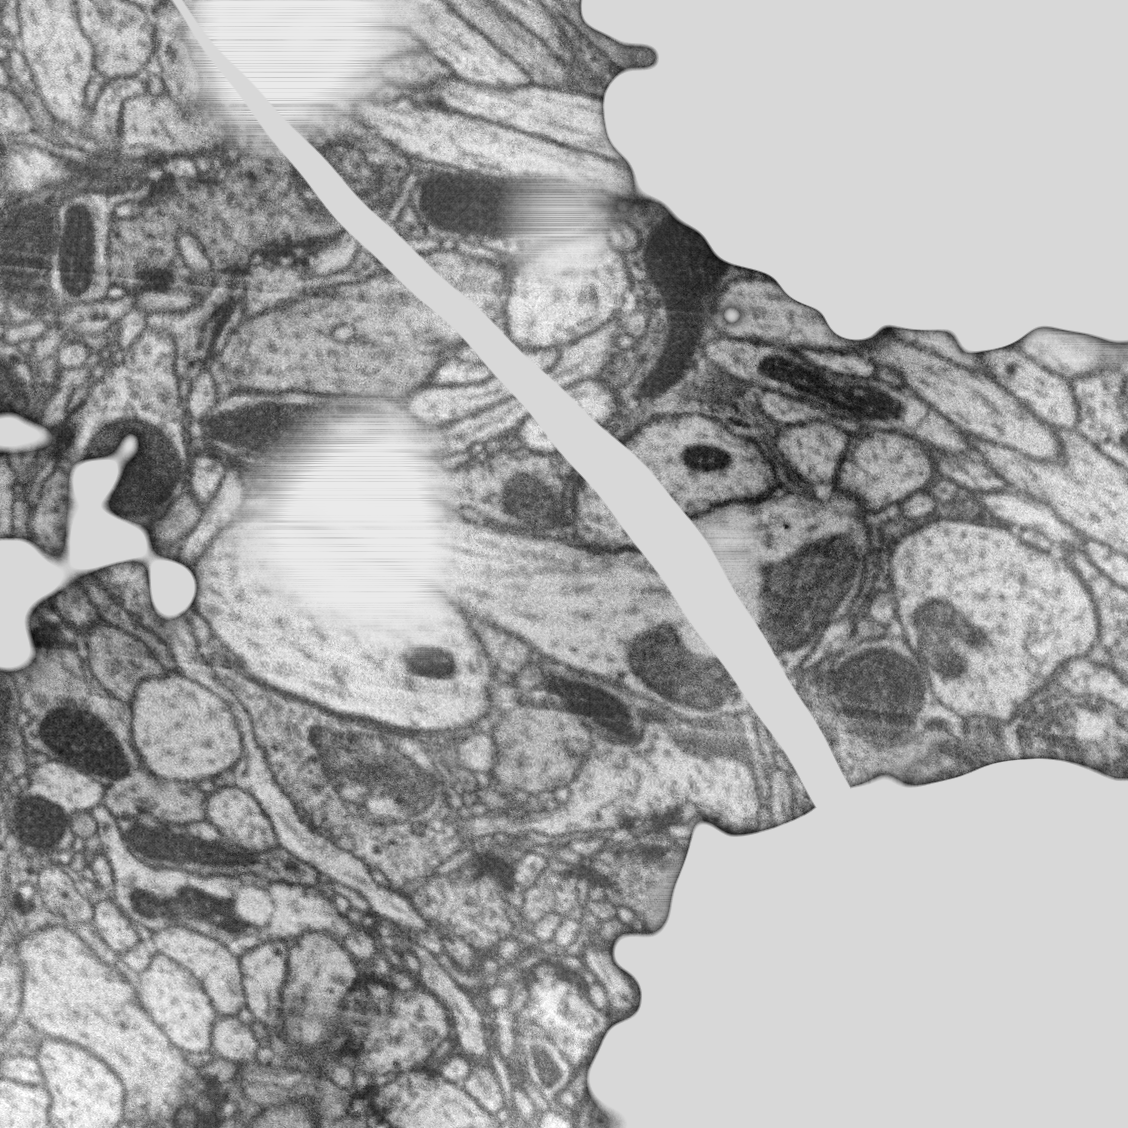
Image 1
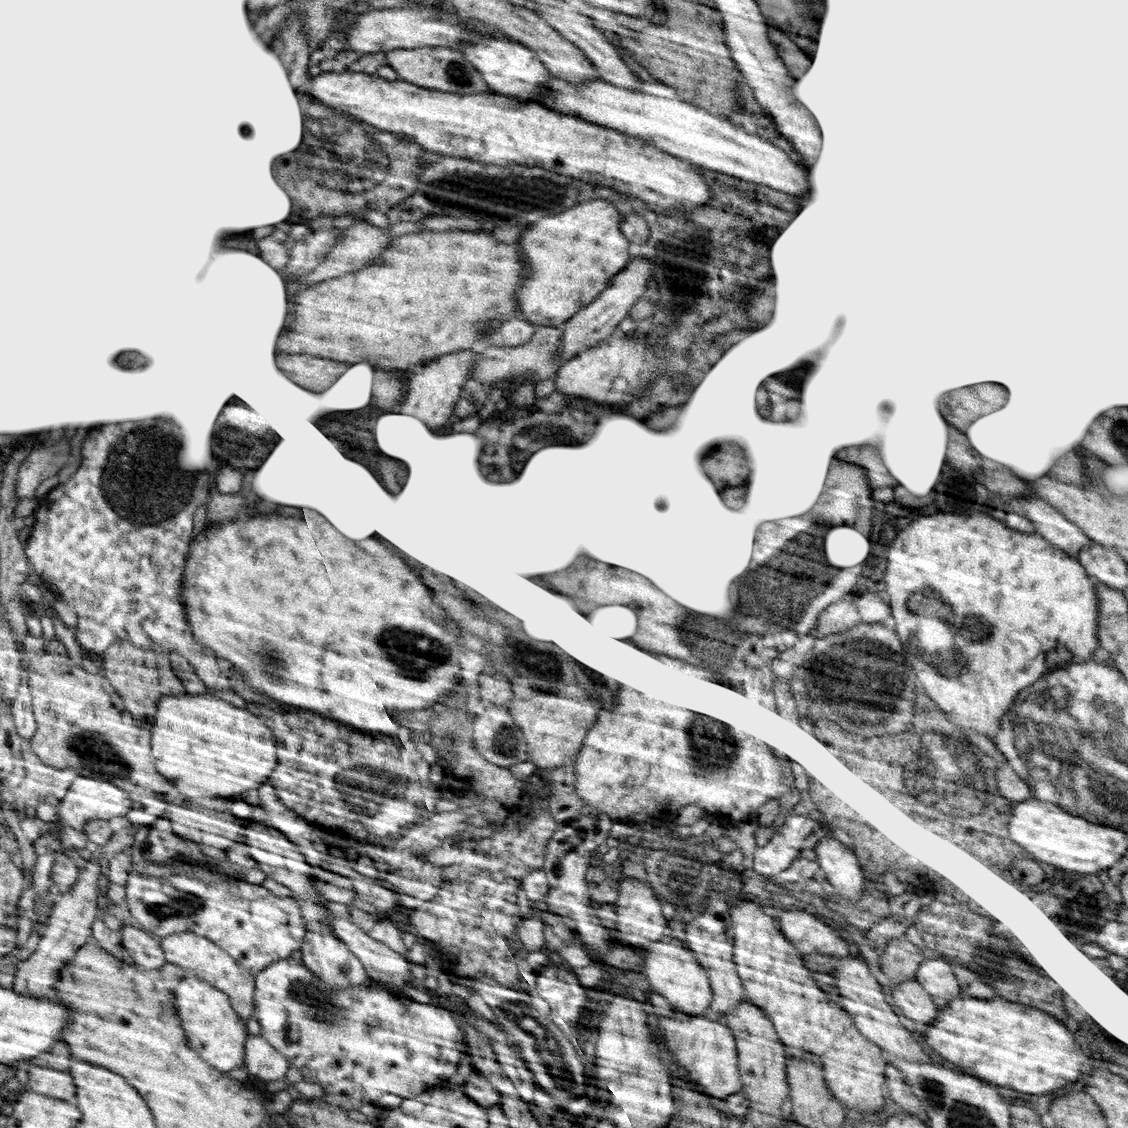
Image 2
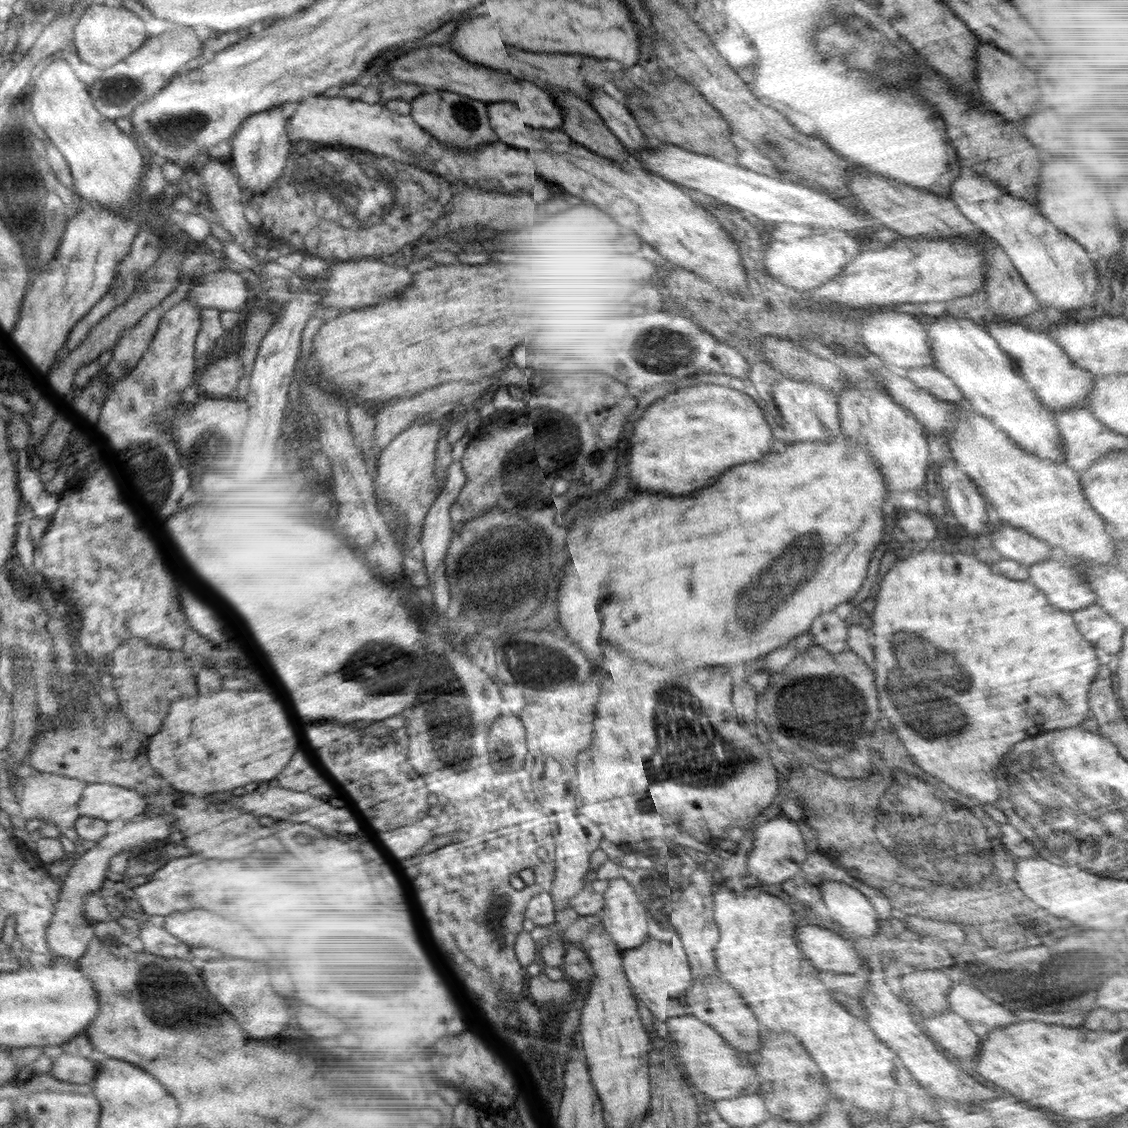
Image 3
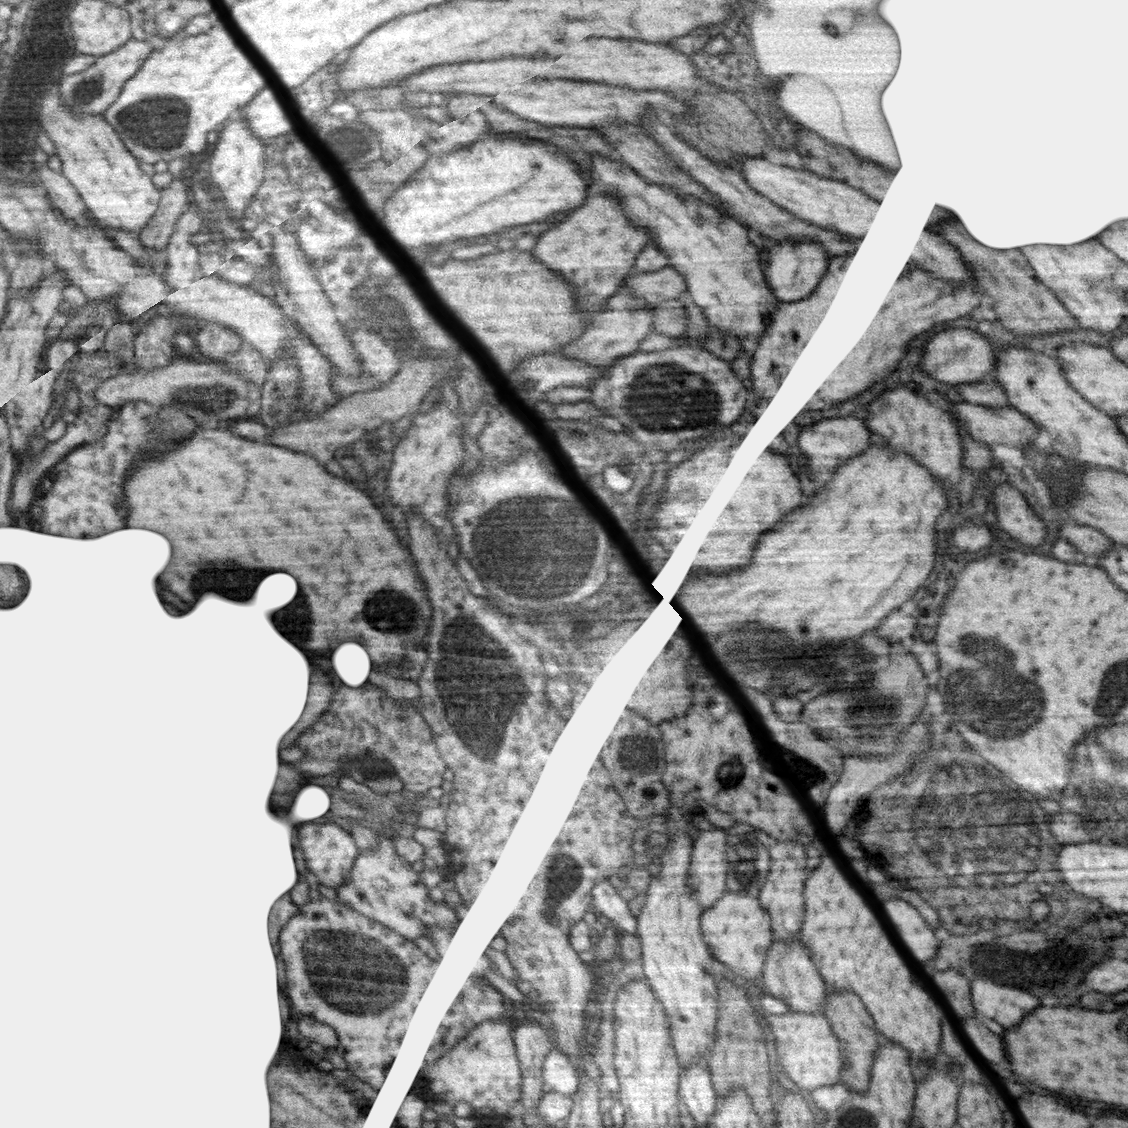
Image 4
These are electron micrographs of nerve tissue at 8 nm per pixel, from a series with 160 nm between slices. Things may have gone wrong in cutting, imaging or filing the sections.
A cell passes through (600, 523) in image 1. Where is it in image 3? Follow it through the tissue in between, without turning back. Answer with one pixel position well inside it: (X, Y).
(686, 439)

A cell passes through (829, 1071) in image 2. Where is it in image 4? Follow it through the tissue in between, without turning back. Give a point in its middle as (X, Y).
(847, 923)

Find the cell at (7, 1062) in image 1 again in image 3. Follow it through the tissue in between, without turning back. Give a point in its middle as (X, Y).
(70, 1069)

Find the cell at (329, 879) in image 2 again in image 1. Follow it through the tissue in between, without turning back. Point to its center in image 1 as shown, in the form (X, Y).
(163, 845)

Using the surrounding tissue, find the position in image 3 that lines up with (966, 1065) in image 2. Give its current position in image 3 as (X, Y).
(995, 1085)

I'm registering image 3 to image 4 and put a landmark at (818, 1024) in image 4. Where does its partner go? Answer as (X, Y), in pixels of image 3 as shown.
(741, 1036)

